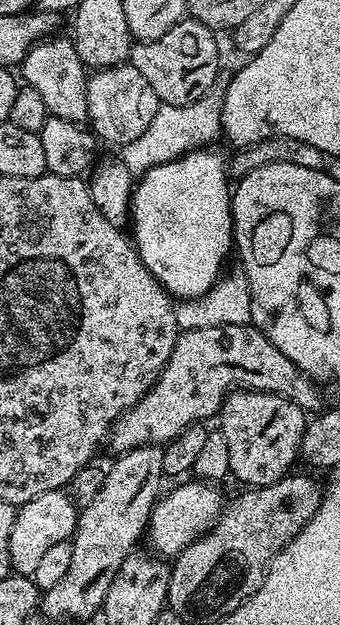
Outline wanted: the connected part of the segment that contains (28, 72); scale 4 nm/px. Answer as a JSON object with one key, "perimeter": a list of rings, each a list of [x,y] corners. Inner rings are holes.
{"perimeter":[[[52,36],[44,38],[33,46],[21,63],[22,81],[32,86],[41,100],[45,100],[48,115],[61,120],[69,120],[80,124],[87,122],[87,80],[81,56],[77,56],[77,48],[70,37]]]}

